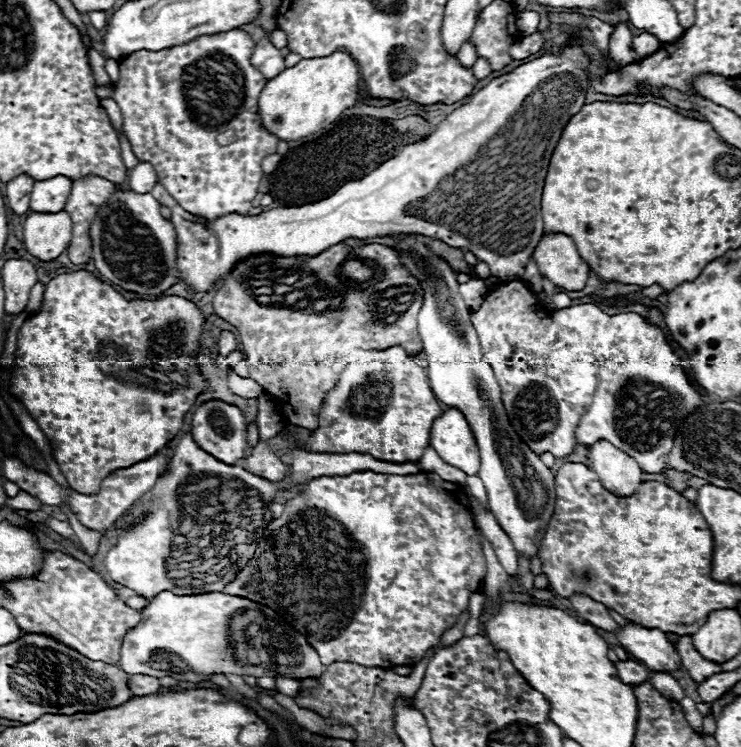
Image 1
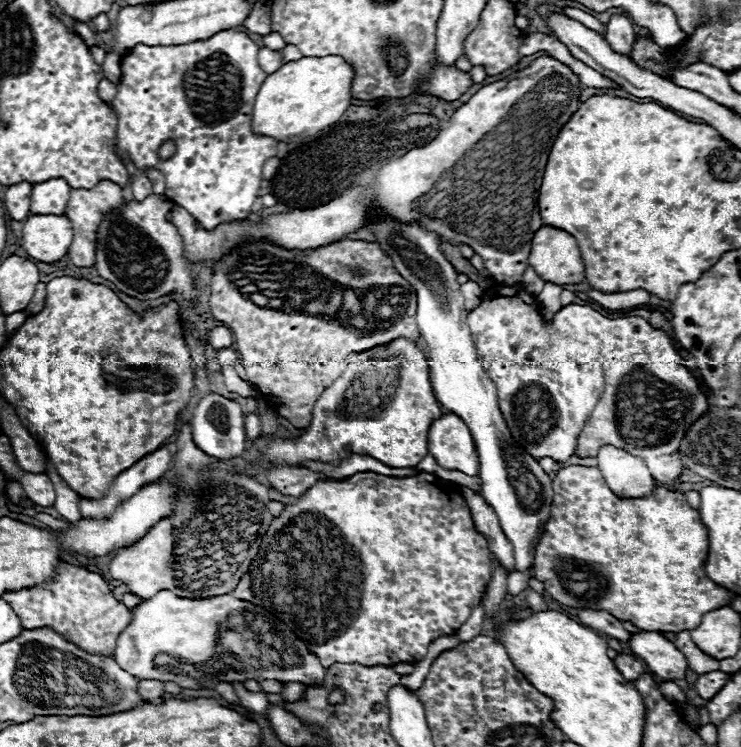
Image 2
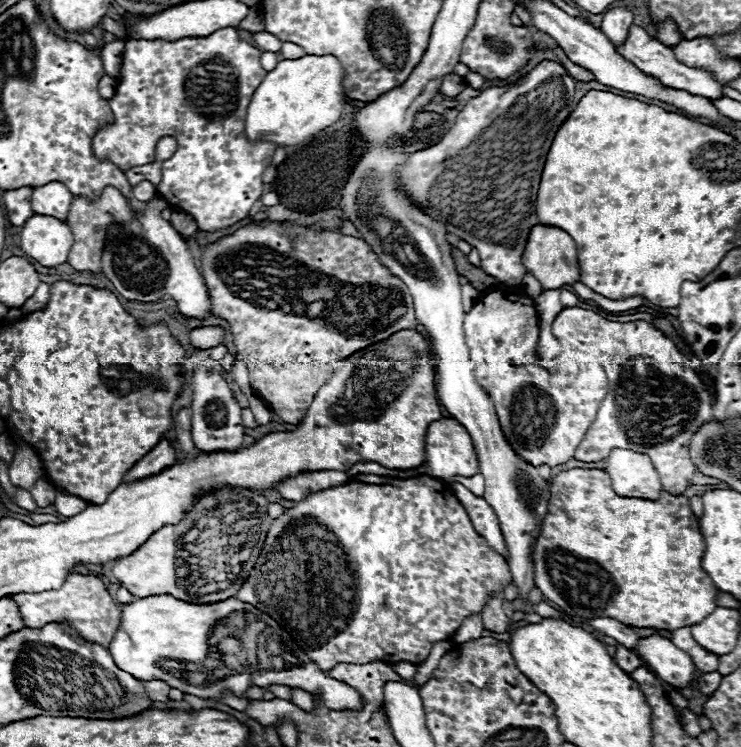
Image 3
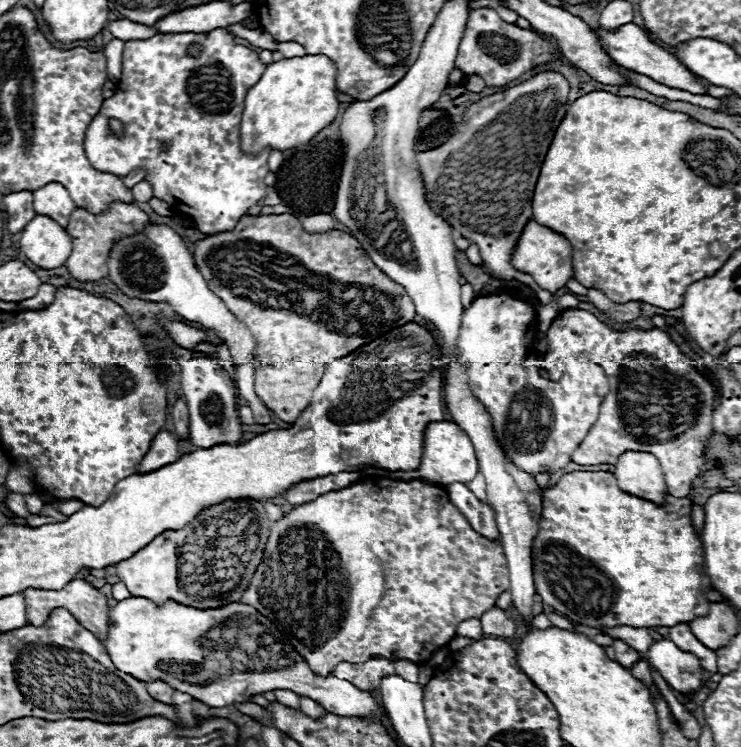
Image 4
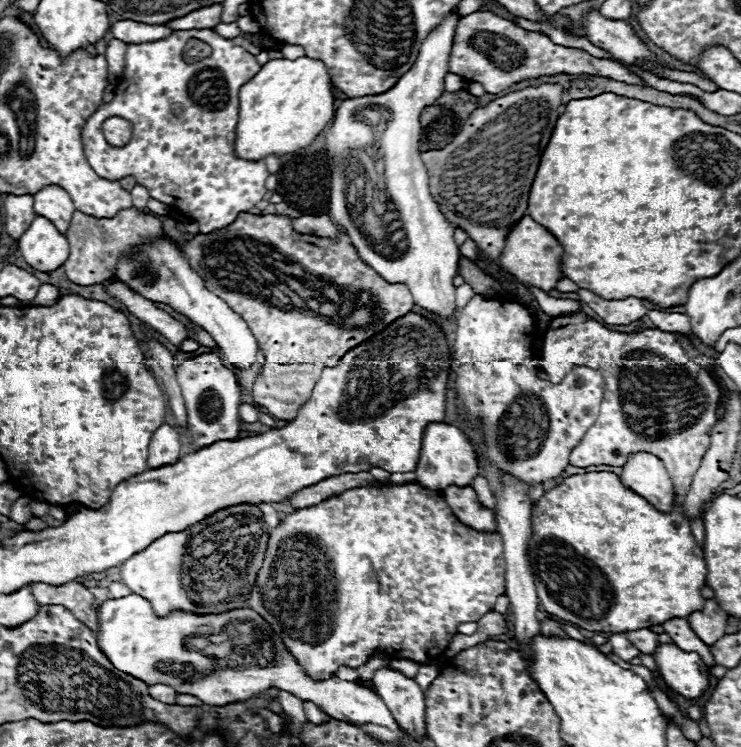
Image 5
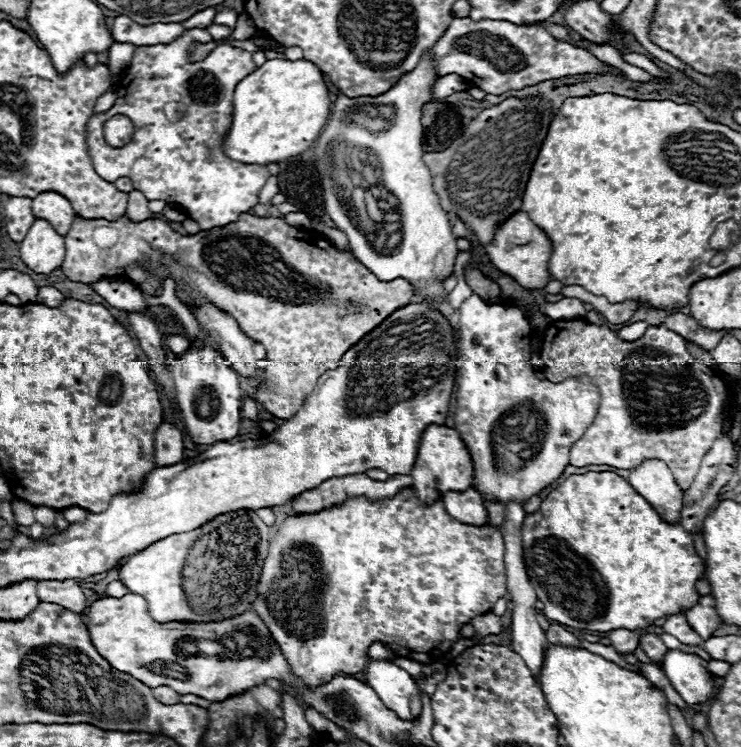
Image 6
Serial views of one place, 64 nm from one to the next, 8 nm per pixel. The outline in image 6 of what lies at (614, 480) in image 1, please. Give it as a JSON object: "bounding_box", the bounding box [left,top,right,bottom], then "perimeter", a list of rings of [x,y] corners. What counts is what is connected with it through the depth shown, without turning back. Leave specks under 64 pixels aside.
{"bounding_box":[628,460,684,524],"perimeter":[[[646,460],[640,468],[630,470],[628,482],[654,506],[664,522],[676,524],[680,520],[684,492],[674,482],[674,476],[662,460]]]}

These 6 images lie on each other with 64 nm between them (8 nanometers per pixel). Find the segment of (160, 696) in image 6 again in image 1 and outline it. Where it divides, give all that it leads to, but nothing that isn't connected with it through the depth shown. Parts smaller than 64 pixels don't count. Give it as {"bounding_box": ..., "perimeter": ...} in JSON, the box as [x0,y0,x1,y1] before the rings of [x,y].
{"bounding_box":[130,674,160,696],"perimeter":[[[134,674],[130,676],[130,690],[134,692],[134,696],[146,696],[146,694],[156,694],[160,692],[160,682],[158,678],[152,676],[142,676],[142,674]]]}

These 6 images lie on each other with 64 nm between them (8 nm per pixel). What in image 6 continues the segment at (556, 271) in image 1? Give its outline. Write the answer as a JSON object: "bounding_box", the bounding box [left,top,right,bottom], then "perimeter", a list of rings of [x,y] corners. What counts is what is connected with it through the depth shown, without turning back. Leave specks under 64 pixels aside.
{"bounding_box":[486,210,552,290],"perimeter":[[[522,210],[518,214],[512,214],[498,226],[498,230],[494,232],[494,240],[490,242],[490,246],[486,246],[486,254],[500,272],[510,274],[524,288],[542,290],[542,286],[550,280],[548,258],[552,254],[552,244],[548,236]]]}

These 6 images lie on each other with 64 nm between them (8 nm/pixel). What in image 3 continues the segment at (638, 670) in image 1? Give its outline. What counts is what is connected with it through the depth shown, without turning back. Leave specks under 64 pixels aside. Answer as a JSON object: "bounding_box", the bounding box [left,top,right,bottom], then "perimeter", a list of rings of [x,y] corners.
{"bounding_box":[614,644,642,674],"perimeter":[[[622,644],[616,646],[616,656],[614,656],[614,660],[616,660],[616,664],[618,664],[624,672],[628,672],[628,674],[634,672],[638,666],[642,666],[640,656],[638,656],[634,650],[630,650],[630,648],[622,646]]]}

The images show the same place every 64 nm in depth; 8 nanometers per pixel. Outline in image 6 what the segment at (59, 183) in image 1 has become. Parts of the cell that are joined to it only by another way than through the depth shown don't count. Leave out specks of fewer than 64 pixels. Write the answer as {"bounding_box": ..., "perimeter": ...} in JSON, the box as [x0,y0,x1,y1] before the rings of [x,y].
{"bounding_box":[32,192,76,236],"perimeter":[[[56,192],[38,194],[32,200],[32,210],[36,218],[50,222],[50,226],[54,226],[54,230],[58,230],[58,234],[62,236],[70,232],[70,226],[76,216],[72,204],[62,194],[56,194]]]}

